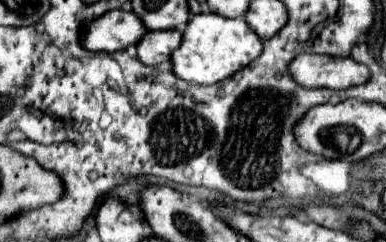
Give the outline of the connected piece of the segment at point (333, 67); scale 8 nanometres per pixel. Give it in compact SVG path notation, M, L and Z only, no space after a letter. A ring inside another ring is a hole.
M300 54L288 66L292 78L308 88L332 88L346 90L350 86L360 86L370 80L370 70L352 58L320 56L320 54Z

